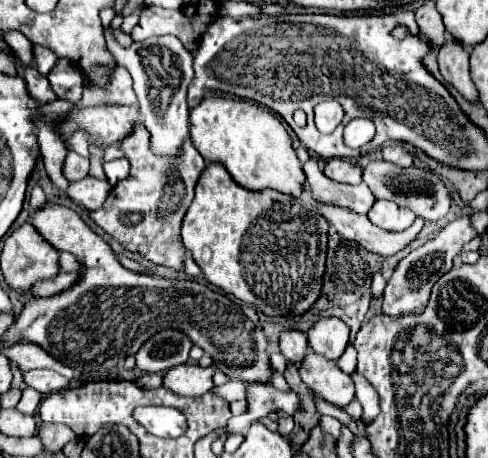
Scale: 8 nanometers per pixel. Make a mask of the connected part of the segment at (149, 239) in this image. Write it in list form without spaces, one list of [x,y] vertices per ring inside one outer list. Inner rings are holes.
[[[141,124],[141,130],[137,130],[133,138],[125,138],[125,142],[121,142],[121,150],[131,162],[129,178],[113,186],[109,194],[111,198],[107,198],[99,210],[91,212],[91,220],[109,236],[113,236],[125,250],[137,252],[153,264],[181,272],[185,258],[181,220],[193,200],[195,184],[207,164],[203,156],[193,148],[191,140],[183,146],[181,166],[169,166],[169,162],[153,158],[153,152],[149,150],[149,132],[143,128],[145,126]]]

